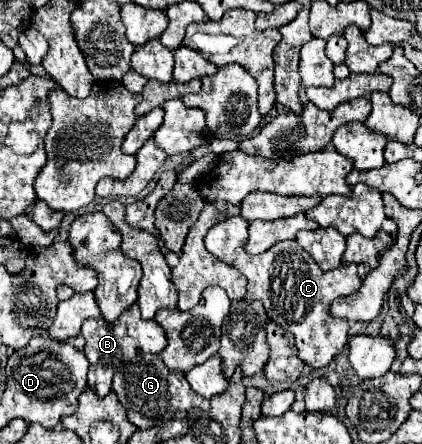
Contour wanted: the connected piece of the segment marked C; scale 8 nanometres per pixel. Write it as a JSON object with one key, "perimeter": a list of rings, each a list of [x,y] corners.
{"perimeter":[[[232,216],[212,226],[204,236],[206,250],[228,266],[238,268],[246,276],[248,290],[244,300],[264,302],[268,318],[296,336],[298,354],[304,364],[312,368],[328,366],[330,360],[346,348],[348,340],[348,322],[334,318],[330,314],[330,304],[332,300],[354,294],[360,288],[362,282],[356,274],[356,264],[346,264],[336,270],[322,272],[312,256],[296,244],[296,240],[280,242],[264,254],[252,256],[242,248],[248,236],[246,228],[248,222],[242,216]]]}

